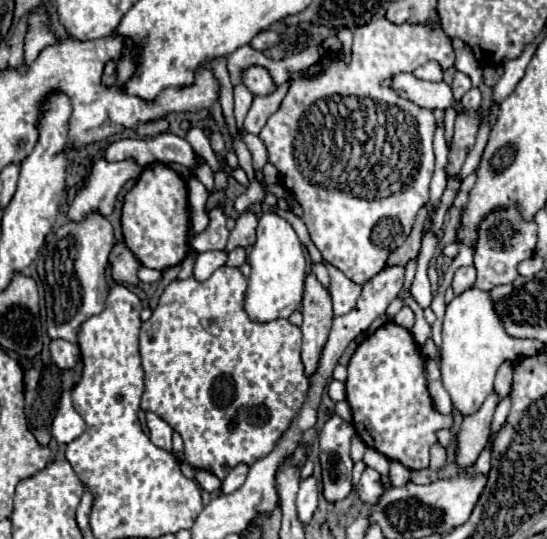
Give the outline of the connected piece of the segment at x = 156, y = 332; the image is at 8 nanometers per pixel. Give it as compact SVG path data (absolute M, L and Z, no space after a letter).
M227 265L219 267L207 281L195 281L193 277L189 277L185 281L171 281L167 285L167 289L163 291L159 305L155 307L151 319L145 321L143 329L141 329L139 353L141 353L143 369L145 369L145 393L141 397L141 409L157 413L161 419L165 419L171 425L171 429L175 429L183 437L183 443L185 443L183 455L189 465L193 465L195 469L211 471L219 479L225 477L225 469L233 469L239 463L245 463L251 467L255 461L269 455L275 449L277 441L283 437L283 433L289 429L289 425L295 419L295 415L299 413L299 409L303 407L305 395L309 389L309 379L303 377L303 363L301 363L301 329L291 325L287 319L275 319L275 321L267 321L267 323L253 321L243 307L247 285L249 285L247 277L243 277L243 273L239 269L227 267Z

